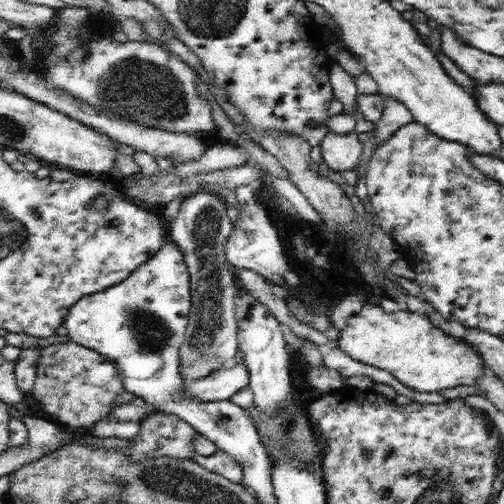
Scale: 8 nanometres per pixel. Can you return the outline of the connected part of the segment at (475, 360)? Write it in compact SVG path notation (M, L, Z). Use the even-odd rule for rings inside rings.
M365 303L358 316L350 318L341 335L339 348L354 360L388 370L400 382L418 392L444 392L454 386L478 385L481 378L490 371L480 351L467 339L446 334L432 317L408 310L385 312L382 307Z

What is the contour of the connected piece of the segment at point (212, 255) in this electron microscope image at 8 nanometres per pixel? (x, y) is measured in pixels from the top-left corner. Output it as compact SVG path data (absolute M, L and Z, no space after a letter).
M206 191L184 198L178 216L171 222L168 234L184 253L191 275L191 307L185 339L178 350L178 375L180 379L197 381L234 361L239 342L237 339L234 304L234 266L227 257L227 242L235 231L228 218L225 201Z

